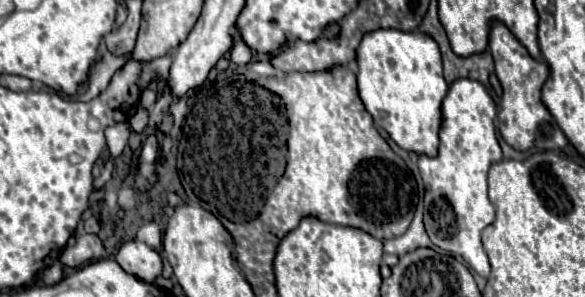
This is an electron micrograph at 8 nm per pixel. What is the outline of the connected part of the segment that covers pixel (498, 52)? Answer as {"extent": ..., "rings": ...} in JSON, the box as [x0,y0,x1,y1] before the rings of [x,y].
{"extent":[490,22,568,152],"rings":[[[494,22],[490,30],[490,52],[496,62],[496,74],[502,84],[502,104],[498,112],[498,130],[506,144],[510,144],[518,152],[526,152],[530,148],[542,150],[562,150],[568,144],[566,136],[558,128],[556,120],[548,112],[542,102],[542,86],[550,76],[550,68],[544,60],[530,58],[528,50],[518,42],[518,38],[502,24]]]}

